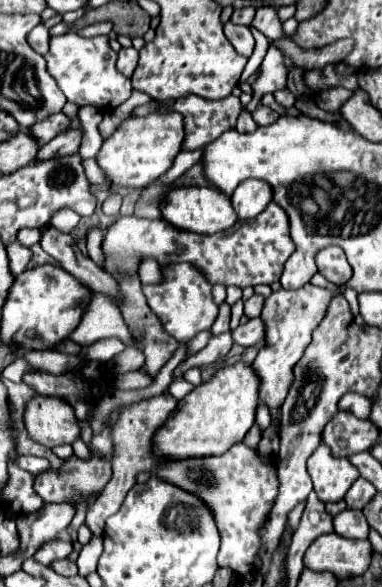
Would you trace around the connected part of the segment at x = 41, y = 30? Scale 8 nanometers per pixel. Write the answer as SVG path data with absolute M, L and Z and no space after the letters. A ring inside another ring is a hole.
M40 22L36 28L32 28L32 32L28 34L28 44L38 52L38 54L46 54L48 52L48 40L50 40L50 34L48 34L48 28Z

